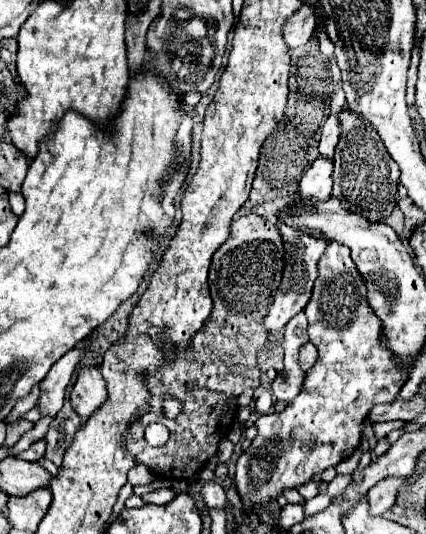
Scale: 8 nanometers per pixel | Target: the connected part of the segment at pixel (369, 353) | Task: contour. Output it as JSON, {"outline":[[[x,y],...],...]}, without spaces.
{"outline":[[[331,241],[329,249],[319,261],[319,277],[315,279],[313,295],[305,307],[309,319],[309,341],[319,349],[317,363],[307,371],[301,393],[285,407],[281,413],[261,415],[255,421],[257,437],[251,441],[249,449],[237,459],[235,487],[241,495],[243,509],[251,511],[253,503],[267,505],[287,487],[299,487],[315,473],[323,473],[327,467],[335,467],[339,461],[351,457],[361,443],[361,429],[375,405],[395,401],[397,393],[409,379],[409,369],[401,367],[393,357],[391,349],[383,347],[383,325],[373,313],[367,301],[367,285],[363,275],[353,265],[351,253],[345,245]]]}

